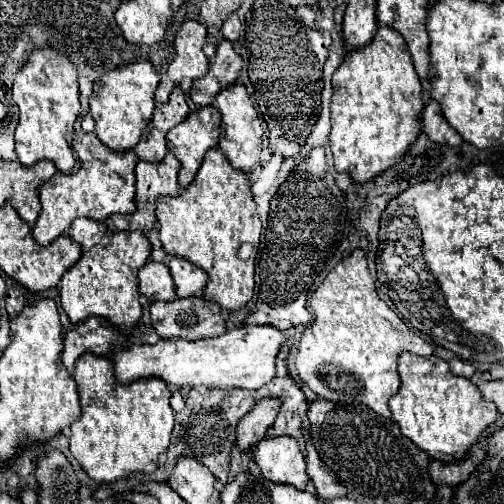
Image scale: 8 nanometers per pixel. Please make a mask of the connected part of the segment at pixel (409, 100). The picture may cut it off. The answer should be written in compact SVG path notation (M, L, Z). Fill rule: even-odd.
M380 26L372 42L362 48L350 50L332 76L332 128L330 128L330 152L336 172L350 174L356 182L368 182L372 176L390 168L404 152L416 142L420 134L420 108L422 108L422 84L412 68L412 58L404 38L390 26Z

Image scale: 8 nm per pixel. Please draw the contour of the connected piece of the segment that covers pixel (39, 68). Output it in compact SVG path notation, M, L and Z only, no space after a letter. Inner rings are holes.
M46 46L36 48L28 54L28 60L20 66L14 76L12 88L14 102L20 110L20 120L16 126L16 154L26 166L38 160L52 160L60 172L76 172L76 158L72 152L74 122L80 114L78 102L78 70L72 60L62 56L58 50Z

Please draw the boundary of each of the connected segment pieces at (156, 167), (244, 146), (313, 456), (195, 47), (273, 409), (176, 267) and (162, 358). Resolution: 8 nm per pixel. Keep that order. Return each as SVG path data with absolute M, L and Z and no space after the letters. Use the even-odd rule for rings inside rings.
M168 152L164 156L164 160L160 160L160 162L144 162L144 160L140 160L138 166L136 166L136 200L134 200L136 202L136 212L126 214L126 216L112 214L112 216L106 218L106 226L110 230L144 230L144 232L152 230L154 222L156 222L156 214L154 214L156 198L164 196L164 194L166 196L176 196L178 190L180 190L178 180L176 180L178 168L180 168L178 158L172 152Z
M240 82L230 84L228 88L220 90L216 96L216 108L222 114L222 134L220 134L220 150L228 156L230 164L242 172L250 172L258 164L260 156L260 144L262 144L262 124L260 118L256 116L254 104L248 98L246 88Z
M306 418L302 420L302 428L304 428L304 436L306 436L306 448L308 448L308 454L306 454L308 476L312 478L314 486L316 486L316 492L318 492L322 498L346 496L348 494L348 488L343 484L334 482L328 472L322 472L322 470L320 470L320 458L318 458L318 452L316 452L312 440L310 440L310 424L308 424Z
M186 18L174 36L174 54L162 64L162 80L156 90L156 102L166 102L182 78L202 78L208 72L208 58L202 52L206 28L198 20Z
M260 400L240 422L236 428L236 448L240 452L250 450L256 446L264 436L266 430L274 424L278 414L280 402L278 400Z
M172 256L168 262L168 268L170 268L174 284L176 284L176 294L180 298L200 294L204 284L208 284L208 276L204 276L204 270L196 268L190 260Z
M240 326L234 330L228 330L224 336L218 338L204 338L204 340L158 340L156 344L130 344L128 348L116 348L112 360L116 378L124 384L136 380L136 378L162 378L168 384L174 386L206 386L206 388L246 388L246 390L258 390L274 376L274 360L276 352L284 344L284 334L278 328L270 326Z

